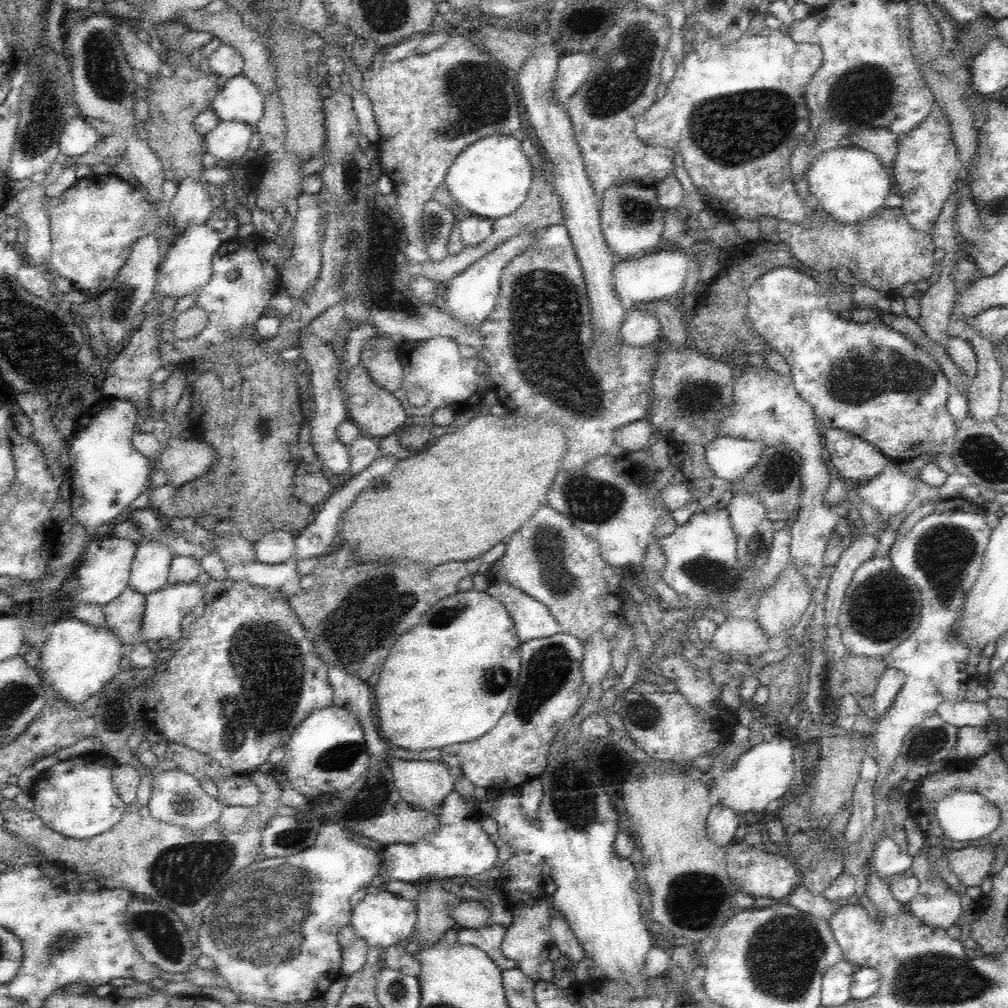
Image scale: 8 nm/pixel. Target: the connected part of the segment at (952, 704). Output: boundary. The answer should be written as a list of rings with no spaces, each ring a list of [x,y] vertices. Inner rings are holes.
[[[948,700],[940,702],[937,709],[939,718],[947,724],[961,727],[987,727],[993,720],[983,702],[969,702],[964,700]]]

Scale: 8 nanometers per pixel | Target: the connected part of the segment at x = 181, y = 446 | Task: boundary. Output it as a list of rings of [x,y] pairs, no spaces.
[[[172,435],[167,447],[160,452],[160,468],[165,471],[174,486],[180,486],[195,478],[204,476],[217,461],[217,452],[207,442],[188,441],[182,435]]]

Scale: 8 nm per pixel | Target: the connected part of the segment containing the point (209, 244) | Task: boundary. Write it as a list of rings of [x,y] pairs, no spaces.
[[[208,223],[192,226],[183,233],[178,233],[178,240],[168,249],[156,272],[155,292],[159,294],[160,299],[168,296],[178,300],[203,289],[211,279],[213,258],[222,244],[219,233]]]

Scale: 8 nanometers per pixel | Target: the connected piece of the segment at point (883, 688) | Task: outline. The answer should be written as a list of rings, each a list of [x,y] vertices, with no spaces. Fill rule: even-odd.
[[[887,667],[877,682],[876,690],[872,694],[872,706],[876,710],[876,721],[891,709],[898,692],[905,683],[905,674],[901,670]]]

